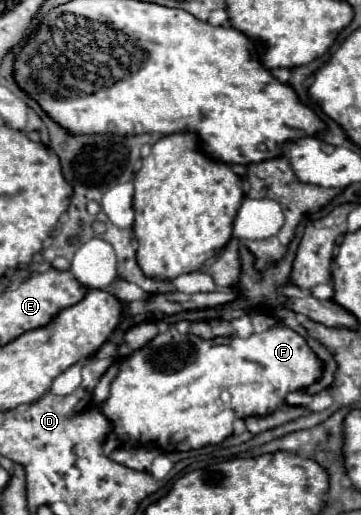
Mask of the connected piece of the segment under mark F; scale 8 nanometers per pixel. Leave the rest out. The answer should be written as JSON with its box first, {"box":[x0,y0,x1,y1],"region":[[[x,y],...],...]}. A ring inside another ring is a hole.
{"box":[101,325,321,451],"region":[[[275,325],[269,327],[267,331],[259,333],[259,335],[251,335],[249,339],[241,339],[241,337],[217,337],[211,341],[203,341],[197,335],[179,335],[175,329],[167,329],[163,333],[159,333],[153,341],[149,341],[149,345],[145,345],[143,349],[133,351],[129,357],[125,357],[119,365],[119,375],[115,377],[113,385],[111,385],[111,395],[109,399],[101,405],[101,411],[113,421],[113,431],[119,439],[123,441],[137,441],[137,443],[147,443],[147,445],[159,445],[167,451],[189,451],[189,449],[199,449],[205,445],[215,445],[221,443],[227,435],[233,433],[233,421],[235,419],[243,419],[249,415],[267,415],[271,411],[275,411],[277,407],[281,407],[285,403],[285,395],[291,391],[299,391],[305,389],[307,385],[319,381],[321,377],[321,363],[317,359],[317,355],[307,347],[305,339],[301,335],[297,335],[295,331],[283,327],[283,325]]]}

